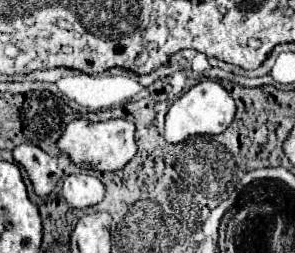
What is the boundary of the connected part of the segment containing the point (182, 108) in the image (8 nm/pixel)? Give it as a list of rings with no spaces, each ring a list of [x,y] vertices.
[[[204,79],[196,83],[192,89],[188,89],[180,99],[172,103],[172,107],[166,113],[166,131],[164,137],[168,143],[182,143],[192,135],[216,135],[228,129],[228,125],[234,121],[236,105],[230,93],[218,83]]]

